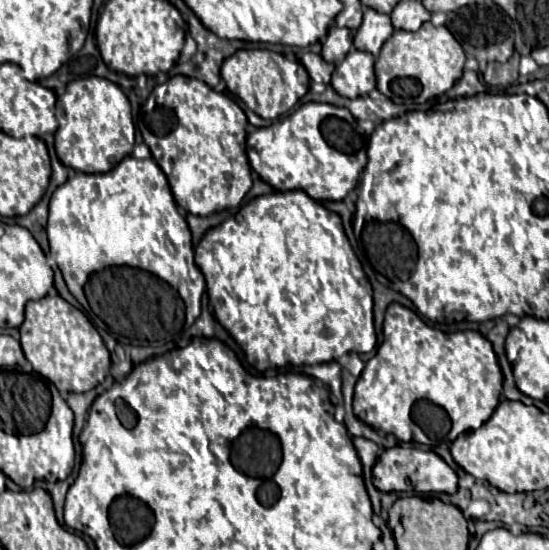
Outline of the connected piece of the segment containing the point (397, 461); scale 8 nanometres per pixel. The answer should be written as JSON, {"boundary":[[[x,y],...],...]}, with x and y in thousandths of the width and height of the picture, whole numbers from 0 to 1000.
{"boundary":[[[716,813],[701,816],[679,849],[679,882],[690,893],[763,893],[763,896],[829,896],[832,860],[789,820],[767,820],[760,813]]]}

